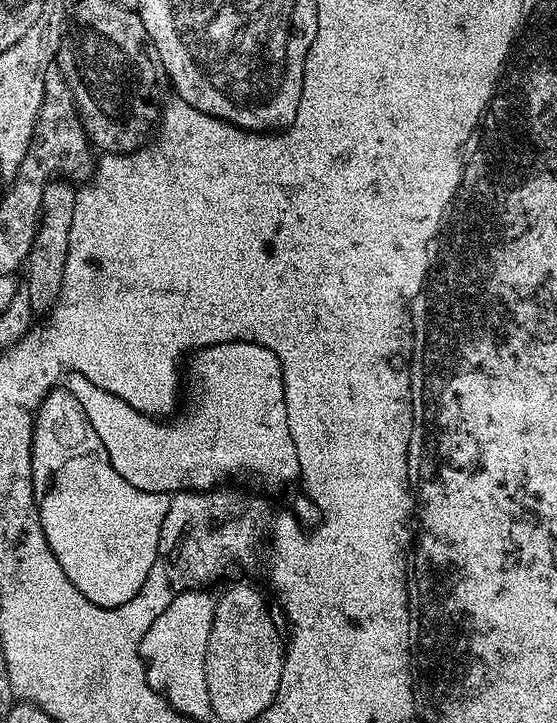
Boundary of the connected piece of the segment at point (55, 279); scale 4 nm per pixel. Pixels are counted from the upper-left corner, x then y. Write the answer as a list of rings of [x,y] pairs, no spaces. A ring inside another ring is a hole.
[[[56,178],[49,182],[42,194],[38,230],[34,234],[34,246],[30,246],[26,261],[28,278],[25,284],[24,281],[22,284],[23,289],[30,294],[33,313],[51,313],[52,307],[58,302],[62,278],[66,274],[66,254],[70,254],[70,222],[74,222],[76,193],[77,189],[71,183]]]

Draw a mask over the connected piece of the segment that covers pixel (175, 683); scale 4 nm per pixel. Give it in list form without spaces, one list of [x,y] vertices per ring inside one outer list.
[[[197,590],[181,591],[175,603],[171,603],[165,613],[154,618],[142,650],[146,653],[147,660],[153,665],[159,661],[160,652],[165,652],[168,656],[176,656],[176,661],[168,668],[168,676],[172,681],[167,682],[166,692],[176,692],[176,696],[193,696],[196,692],[194,676],[189,670],[200,661],[202,651],[200,636],[211,637],[213,622],[212,608],[206,602],[206,594]]]

